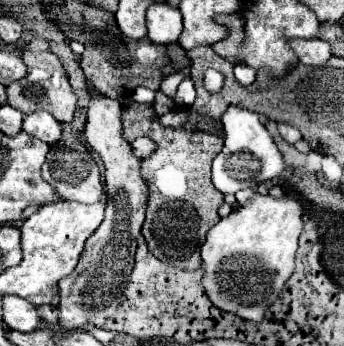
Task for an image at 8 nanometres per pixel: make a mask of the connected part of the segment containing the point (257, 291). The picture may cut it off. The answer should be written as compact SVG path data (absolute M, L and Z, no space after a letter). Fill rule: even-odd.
M254 193L254 197L246 205L236 207L230 215L222 217L208 231L206 243L202 245L202 267L206 269L202 283L204 283L206 295L210 297L214 307L236 313L248 321L256 321L256 323L262 321L266 307L278 297L280 289L284 287L284 283L288 281L288 277L294 271L294 253L298 249L298 237L304 229L302 215L304 215L302 203L290 193L286 193L280 199L276 199L272 195Z

